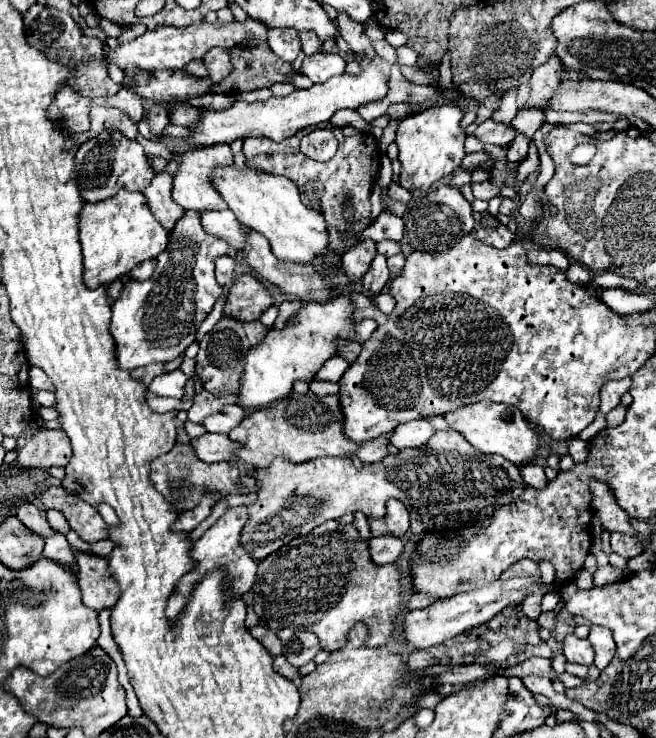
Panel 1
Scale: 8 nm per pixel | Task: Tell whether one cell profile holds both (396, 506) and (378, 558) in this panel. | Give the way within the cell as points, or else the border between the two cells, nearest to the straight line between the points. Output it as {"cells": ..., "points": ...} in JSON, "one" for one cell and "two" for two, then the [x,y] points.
{"cells":"two","points":[[373,537],[390,535],[398,538],[404,538]]}

